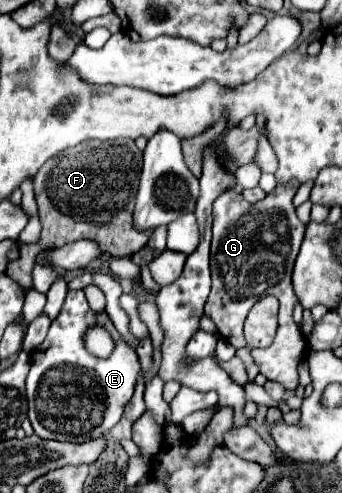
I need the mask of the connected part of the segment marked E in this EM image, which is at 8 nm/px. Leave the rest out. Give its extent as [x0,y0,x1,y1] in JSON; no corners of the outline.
[27,291,141,443]

